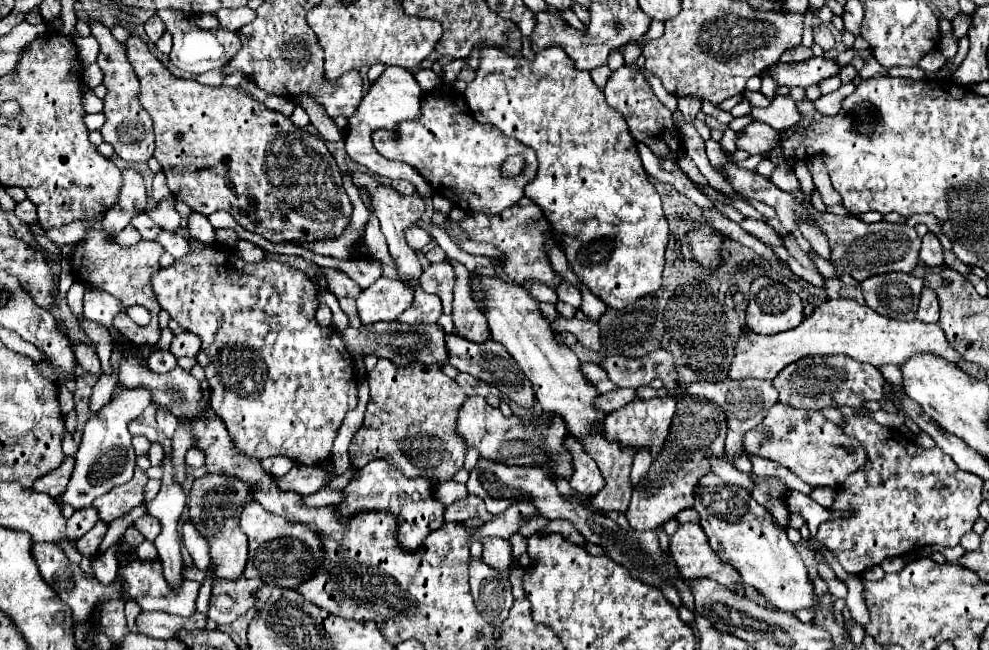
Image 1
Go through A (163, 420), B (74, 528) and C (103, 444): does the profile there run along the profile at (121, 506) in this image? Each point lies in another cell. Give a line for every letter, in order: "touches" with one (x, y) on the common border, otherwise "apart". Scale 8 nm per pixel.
A: apart
B: touches (97, 510)
C: touches (115, 487)

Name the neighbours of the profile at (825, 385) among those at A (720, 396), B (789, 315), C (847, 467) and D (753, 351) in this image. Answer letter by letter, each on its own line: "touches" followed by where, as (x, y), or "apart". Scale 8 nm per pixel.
A: touches (777, 390)
B: apart
C: touches (797, 407)
D: touches (844, 355)

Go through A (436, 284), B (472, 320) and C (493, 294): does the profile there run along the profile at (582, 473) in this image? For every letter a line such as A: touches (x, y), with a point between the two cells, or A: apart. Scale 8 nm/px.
A: apart
B: apart
C: touches (574, 435)

